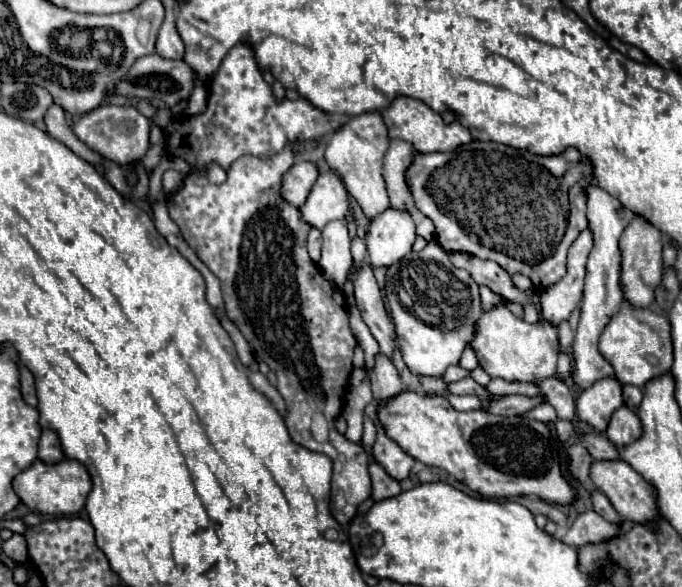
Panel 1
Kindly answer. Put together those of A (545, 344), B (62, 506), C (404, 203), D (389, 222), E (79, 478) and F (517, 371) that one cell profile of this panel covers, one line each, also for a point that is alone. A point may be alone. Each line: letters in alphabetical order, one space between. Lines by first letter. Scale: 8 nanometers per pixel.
A F
B E
C
D

